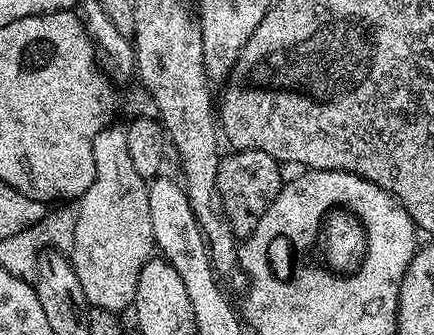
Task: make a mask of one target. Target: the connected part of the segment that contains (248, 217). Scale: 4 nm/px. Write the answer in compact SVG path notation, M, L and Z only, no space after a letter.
M230 150L228 154L226 159L224 156L217 164L217 199L221 202L221 213L229 223L229 228L238 240L243 241L252 233L255 225L259 225L263 213L267 213L267 209L281 192L281 164L262 151Z

